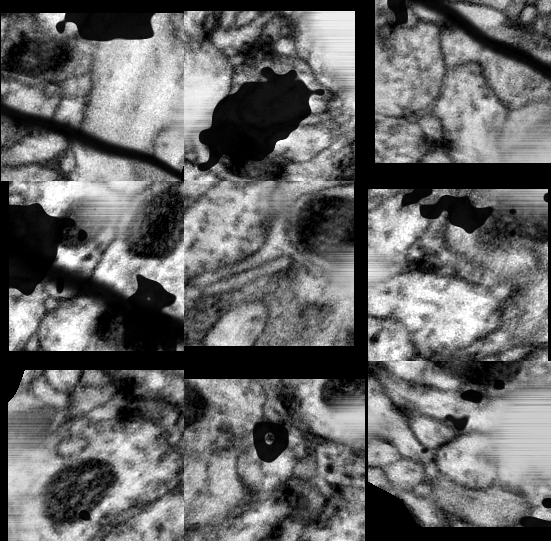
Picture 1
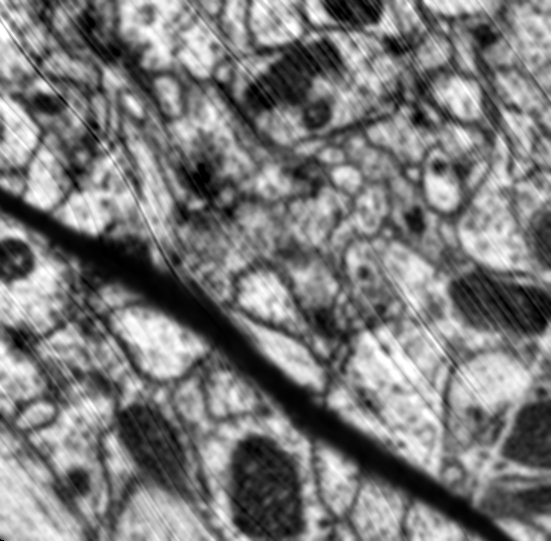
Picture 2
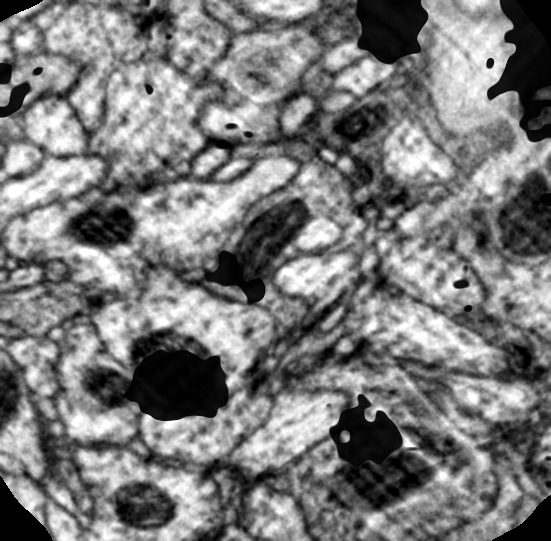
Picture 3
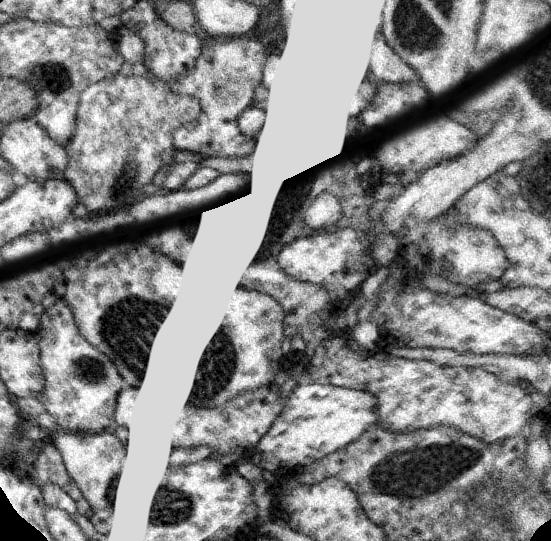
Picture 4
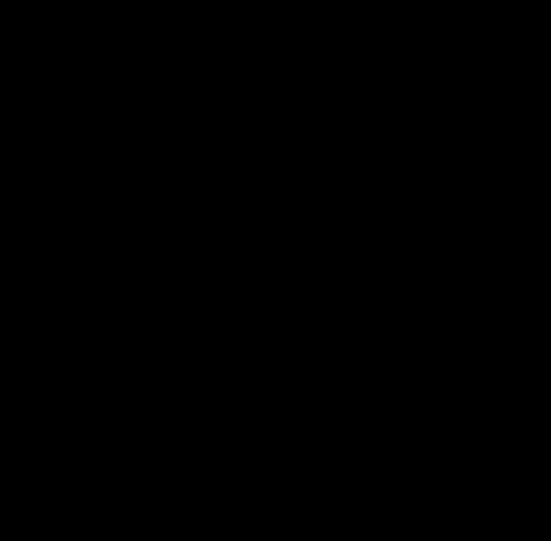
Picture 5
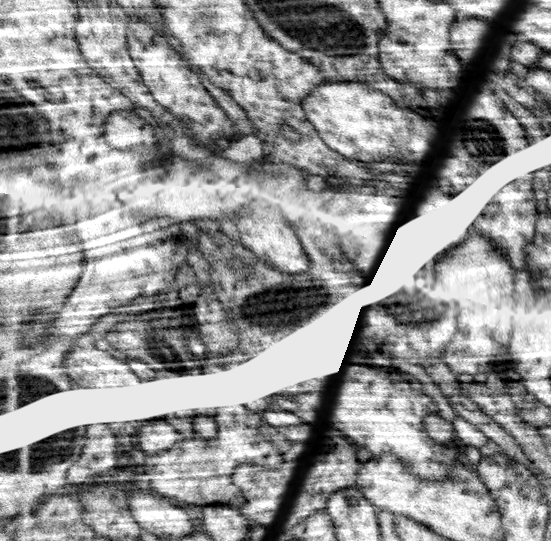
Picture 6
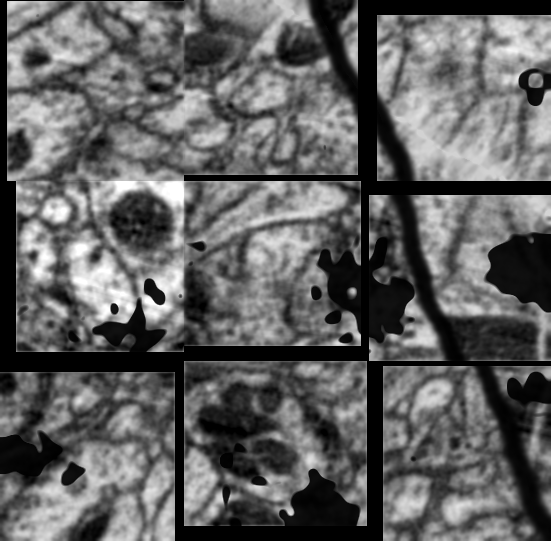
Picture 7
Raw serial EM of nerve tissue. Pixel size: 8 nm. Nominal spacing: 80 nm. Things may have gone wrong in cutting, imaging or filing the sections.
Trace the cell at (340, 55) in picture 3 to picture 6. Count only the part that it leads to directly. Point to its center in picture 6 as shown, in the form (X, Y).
(158, 437)

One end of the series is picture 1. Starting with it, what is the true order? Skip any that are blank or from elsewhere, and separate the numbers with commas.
1, 3, 4, 6, 2, 7

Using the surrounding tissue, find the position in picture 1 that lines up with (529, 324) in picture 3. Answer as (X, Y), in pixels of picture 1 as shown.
(311, 531)

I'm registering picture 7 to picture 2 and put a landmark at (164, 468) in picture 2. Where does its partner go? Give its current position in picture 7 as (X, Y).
(238, 24)

